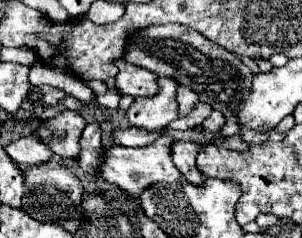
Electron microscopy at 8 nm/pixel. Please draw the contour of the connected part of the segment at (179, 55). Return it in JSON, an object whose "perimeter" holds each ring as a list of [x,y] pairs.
{"perimeter":[[[163,24],[141,30],[131,40],[131,48],[125,52],[125,60],[155,72],[157,76],[173,78],[179,86],[187,86],[197,92],[201,102],[223,112],[227,118],[227,124],[221,130],[223,136],[235,136],[239,132],[239,102],[243,106],[251,92],[253,72],[233,52],[221,48],[203,34],[189,30],[187,26]]]}

